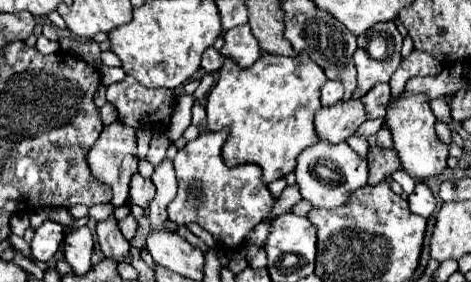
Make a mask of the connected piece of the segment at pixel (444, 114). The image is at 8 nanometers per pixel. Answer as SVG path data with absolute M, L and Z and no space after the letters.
M436 98L436 100L432 100L430 102L430 108L432 108L432 112L434 112L434 116L438 118L438 120L442 120L442 122L452 122L450 120L450 112L448 112L448 104L446 104L446 100L444 98Z

